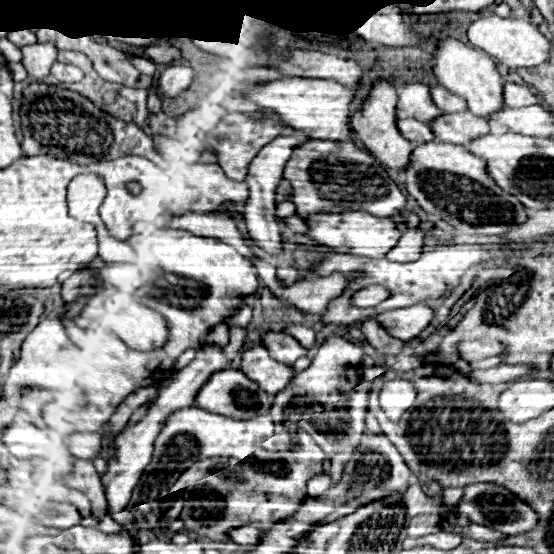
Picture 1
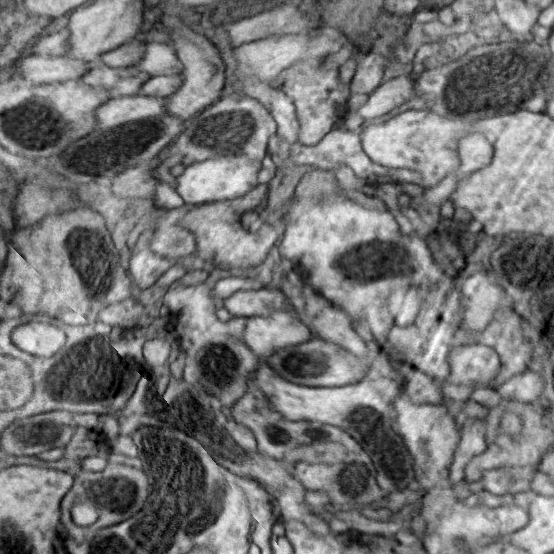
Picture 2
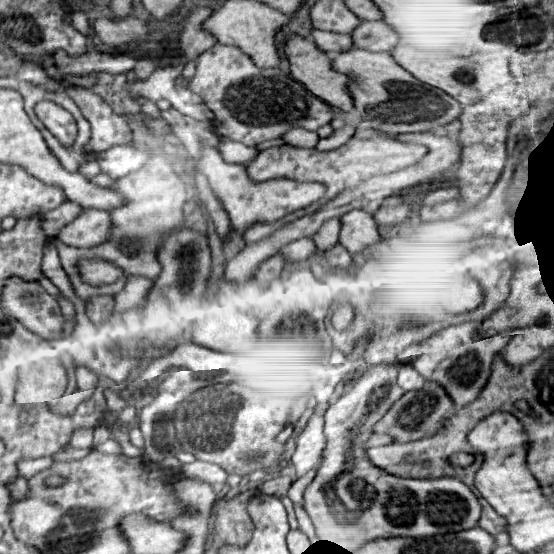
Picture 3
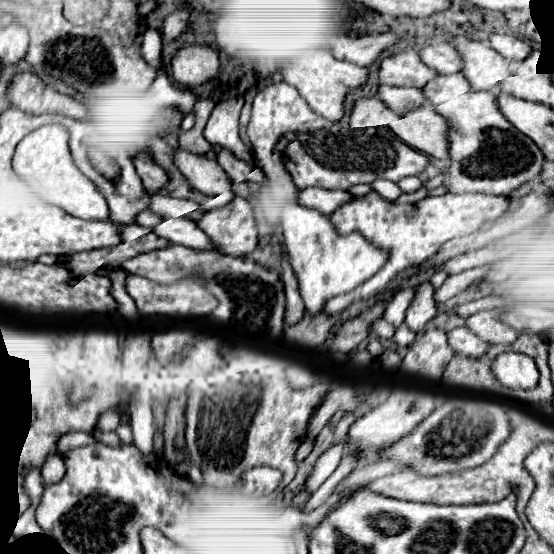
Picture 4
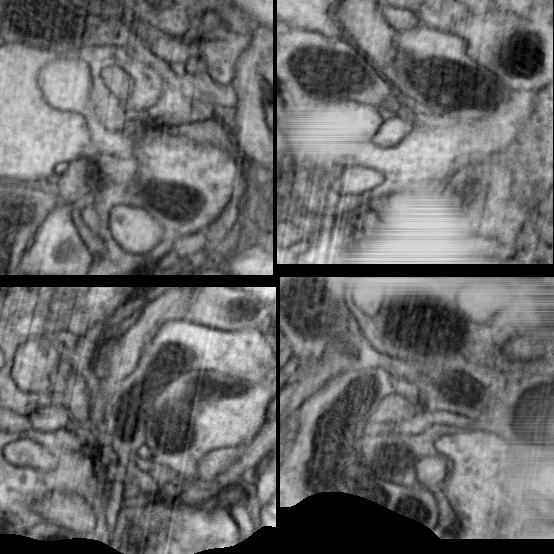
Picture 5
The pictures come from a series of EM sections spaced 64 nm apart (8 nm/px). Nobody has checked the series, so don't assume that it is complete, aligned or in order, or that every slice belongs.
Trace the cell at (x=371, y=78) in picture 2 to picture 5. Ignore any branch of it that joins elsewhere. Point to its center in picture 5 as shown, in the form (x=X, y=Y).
(x=174, y=19)

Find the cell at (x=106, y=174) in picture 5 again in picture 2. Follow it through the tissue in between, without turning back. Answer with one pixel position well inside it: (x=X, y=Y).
(x=389, y=192)

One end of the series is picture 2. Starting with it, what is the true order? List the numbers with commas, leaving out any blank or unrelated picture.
2, 1, 5, 3, 4

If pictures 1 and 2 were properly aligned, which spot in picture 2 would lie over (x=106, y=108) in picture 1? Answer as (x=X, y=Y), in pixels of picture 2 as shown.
(x=455, y=65)

